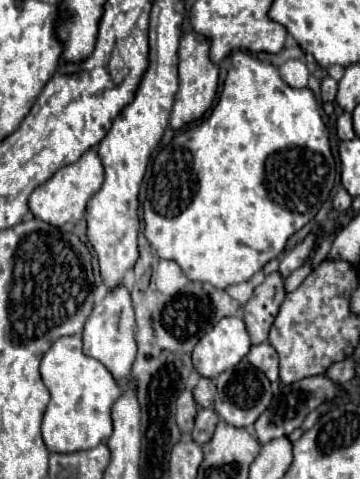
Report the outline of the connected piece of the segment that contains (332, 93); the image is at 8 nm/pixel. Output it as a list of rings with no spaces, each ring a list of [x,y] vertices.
[[[326,76],[320,84],[320,90],[322,90],[322,100],[324,102],[332,102],[336,98],[336,90],[338,90],[338,82],[330,76]]]

